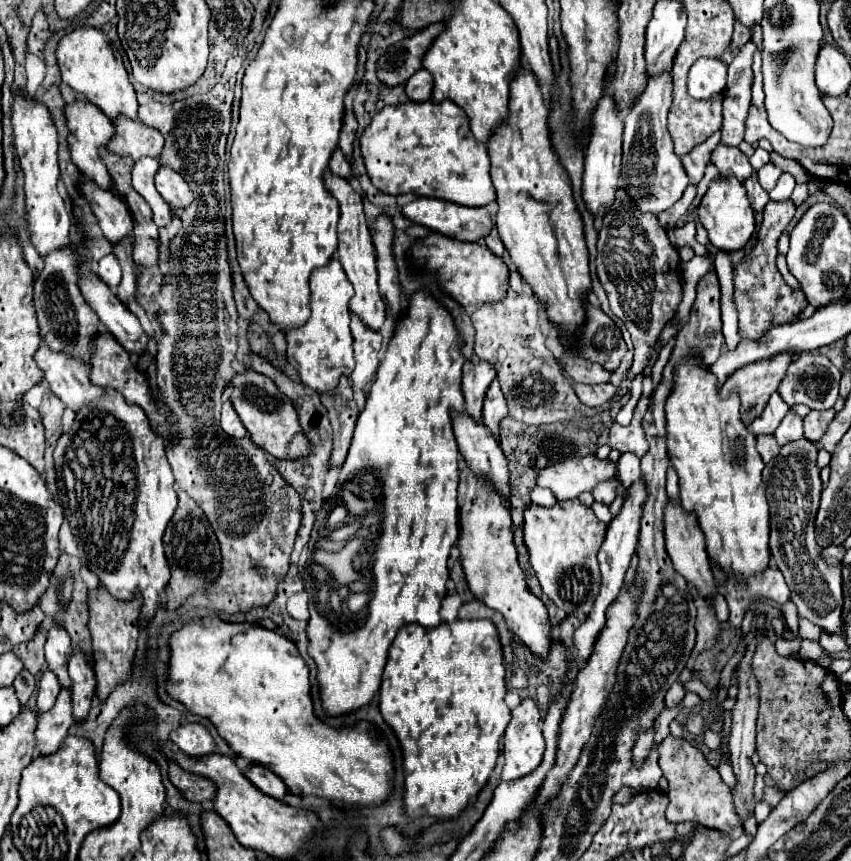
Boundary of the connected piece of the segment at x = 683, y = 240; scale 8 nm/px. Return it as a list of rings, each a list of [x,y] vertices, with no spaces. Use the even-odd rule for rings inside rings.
[[[689,221],[683,227],[675,227],[673,231],[669,231],[671,235],[671,243],[673,245],[689,245],[695,255],[705,255],[705,247],[695,239],[695,223]]]

